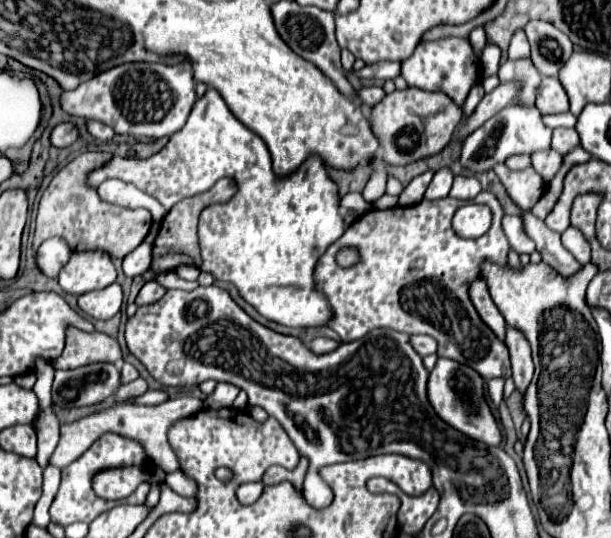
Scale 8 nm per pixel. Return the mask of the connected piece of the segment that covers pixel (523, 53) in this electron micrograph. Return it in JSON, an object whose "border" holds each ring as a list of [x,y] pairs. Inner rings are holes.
{"border":[[[523,29],[515,31],[509,43],[509,59],[519,59],[519,57],[529,57],[529,41]]]}

